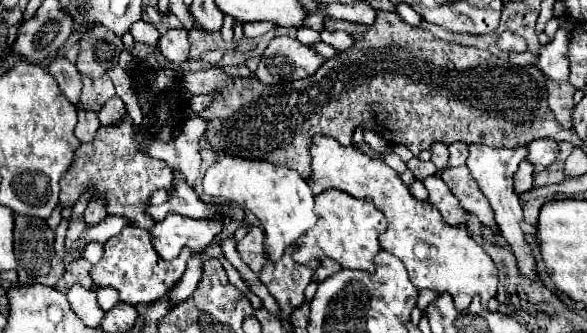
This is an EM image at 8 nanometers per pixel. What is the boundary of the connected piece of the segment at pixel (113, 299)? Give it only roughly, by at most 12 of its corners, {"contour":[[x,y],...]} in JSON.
{"contour":[[111,287],[97,291],[103,311],[119,303],[119,295]]}

